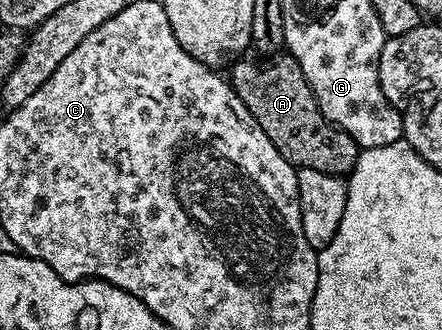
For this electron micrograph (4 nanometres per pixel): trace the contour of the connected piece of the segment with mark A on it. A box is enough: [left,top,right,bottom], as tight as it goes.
[231,52,358,176]

